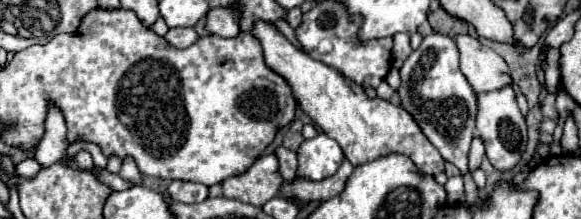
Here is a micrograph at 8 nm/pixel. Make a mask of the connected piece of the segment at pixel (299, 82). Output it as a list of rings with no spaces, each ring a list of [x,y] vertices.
[[[259,21],[253,27],[253,35],[263,45],[265,63],[287,79],[301,109],[323,129],[323,133],[341,145],[345,157],[355,167],[391,153],[401,153],[407,155],[425,175],[435,177],[445,171],[445,159],[439,155],[439,151],[435,151],[435,147],[431,147],[431,141],[423,135],[423,131],[419,131],[419,125],[415,119],[411,119],[411,113],[401,105],[393,105],[391,101],[379,97],[369,99],[363,87],[343,77],[339,71],[323,65],[321,61],[311,59],[305,51],[293,47],[275,29],[275,25]]]

